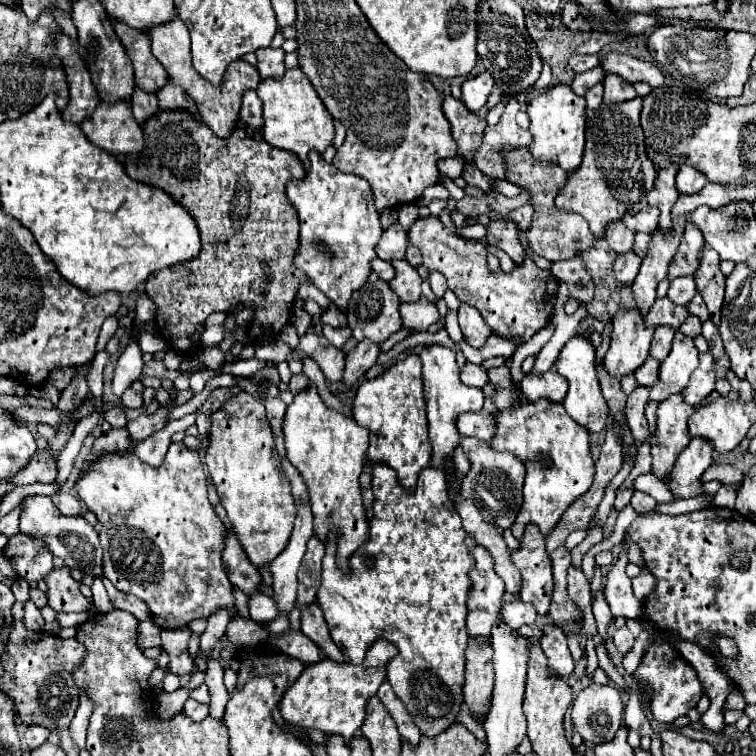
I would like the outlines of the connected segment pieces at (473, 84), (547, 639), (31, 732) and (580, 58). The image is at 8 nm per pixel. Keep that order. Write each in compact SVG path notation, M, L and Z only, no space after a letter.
M484 71L472 79L466 79L462 83L462 101L468 107L468 111L478 113L486 105L488 97L492 93L492 87L494 87L494 79L488 71Z
M548 625L540 639L540 647L548 657L548 669L550 669L552 677L556 675L556 677L564 679L574 671L574 659L568 651L566 635L564 635L564 631L560 631L560 627Z
M36 725L28 727L28 729L26 729L26 735L24 735L28 749L30 749L30 751L32 751L32 749L38 749L38 747L48 739L48 735L50 735L50 731L48 731L46 727L36 727Z
M574 55L568 59L568 65L574 69L574 73L584 73L584 71L598 67L598 57L596 55Z

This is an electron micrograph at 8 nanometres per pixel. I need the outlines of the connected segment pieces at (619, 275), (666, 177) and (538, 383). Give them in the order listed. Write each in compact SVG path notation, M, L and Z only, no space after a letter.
M636 253L618 255L618 257L616 257L616 263L614 263L614 275L616 275L616 279L618 279L620 283L630 285L630 283L634 281L634 277L638 275L640 263L642 263L642 259L640 259Z
M670 165L664 171L658 171L656 187L654 187L654 191L648 193L648 203L652 207L660 209L660 225L658 227L662 231L672 231L670 211L672 211L672 205L676 203L676 199L678 199L678 191L676 191L676 185L674 185L676 171L678 171L676 165Z
M546 371L546 373L528 373L520 381L520 389L524 397L534 403L540 399L550 399L554 403L562 403L564 395L568 391L566 379L558 371Z

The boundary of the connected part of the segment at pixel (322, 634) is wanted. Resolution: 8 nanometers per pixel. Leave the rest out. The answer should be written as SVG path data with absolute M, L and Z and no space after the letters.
M310 605L306 611L302 611L302 633L312 639L328 659L336 661L336 663L344 663L344 655L342 651L336 647L336 643L332 641L328 627L324 623L324 615L318 609L318 605Z

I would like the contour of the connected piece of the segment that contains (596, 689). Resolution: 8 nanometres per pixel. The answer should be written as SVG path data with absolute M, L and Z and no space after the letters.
M592 683L572 703L572 725L590 745L612 741L622 723L622 695L612 685Z

